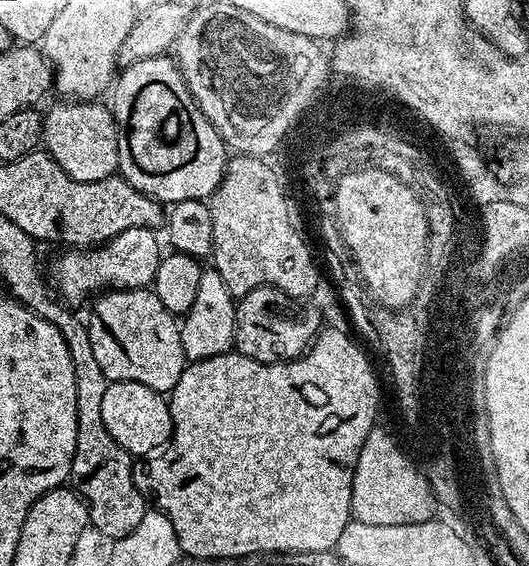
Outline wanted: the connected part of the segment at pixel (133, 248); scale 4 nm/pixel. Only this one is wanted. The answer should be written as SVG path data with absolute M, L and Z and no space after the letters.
M150 227L125 229L125 233L117 233L117 237L113 237L108 243L100 243L98 247L64 250L64 255L55 263L54 290L68 304L76 305L82 299L90 300L96 293L108 289L150 288L154 284L161 258L159 239L155 235L158 234Z

